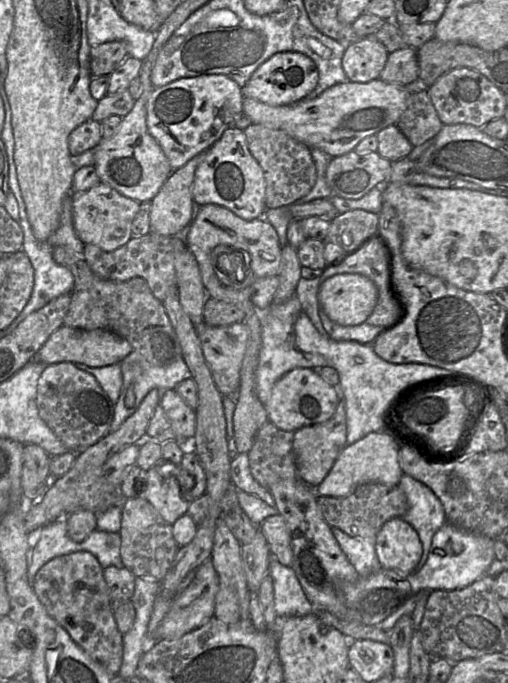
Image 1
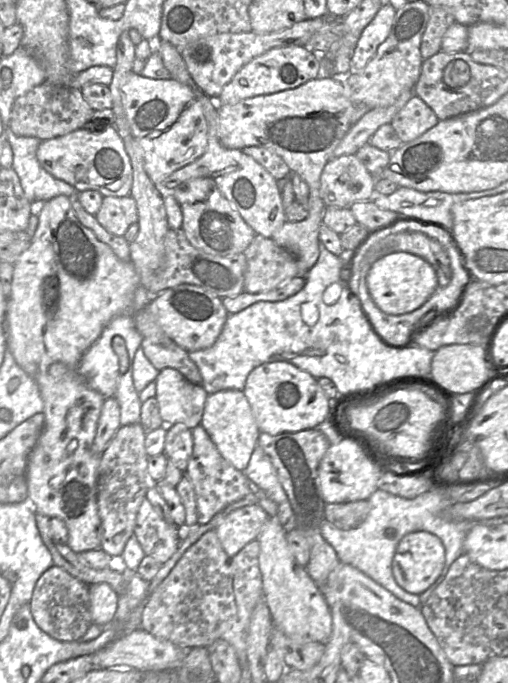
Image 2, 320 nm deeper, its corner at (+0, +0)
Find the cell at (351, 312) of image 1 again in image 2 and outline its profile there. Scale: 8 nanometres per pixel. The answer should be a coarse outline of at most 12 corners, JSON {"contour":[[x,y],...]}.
{"contour":[[396,252],[373,263],[369,294],[386,314],[421,307],[438,287],[432,265]]}

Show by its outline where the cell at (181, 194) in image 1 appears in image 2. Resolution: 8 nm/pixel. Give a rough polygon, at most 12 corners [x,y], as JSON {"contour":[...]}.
{"contour":[[274,47],[246,63],[218,106],[296,88],[315,79],[319,56]]}

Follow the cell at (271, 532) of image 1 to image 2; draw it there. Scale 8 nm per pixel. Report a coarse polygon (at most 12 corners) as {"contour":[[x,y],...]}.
{"contour":[[259,505],[234,510],[215,529],[225,553],[257,540],[269,515]]}

